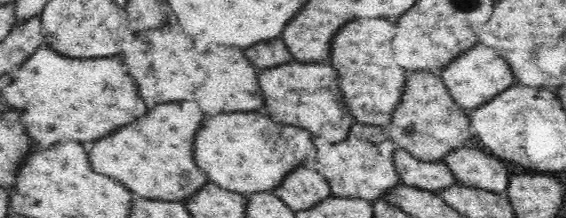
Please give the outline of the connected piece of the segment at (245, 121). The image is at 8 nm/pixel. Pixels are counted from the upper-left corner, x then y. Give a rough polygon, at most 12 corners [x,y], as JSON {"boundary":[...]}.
{"boundary":[[262,112],[202,120],[193,160],[243,195],[316,158],[314,134]]}

